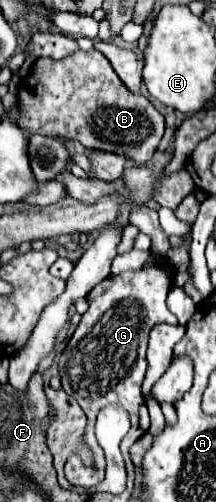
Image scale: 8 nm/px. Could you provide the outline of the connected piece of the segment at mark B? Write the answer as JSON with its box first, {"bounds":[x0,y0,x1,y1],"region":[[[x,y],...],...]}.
{"bounds":[18,51,164,165],"region":[[[76,51],[74,55],[54,61],[48,57],[40,57],[32,71],[28,73],[26,79],[20,83],[18,91],[18,101],[22,107],[22,117],[20,125],[30,131],[30,133],[40,133],[40,135],[50,135],[50,137],[66,137],[66,139],[78,139],[84,147],[90,149],[102,149],[102,151],[112,151],[126,155],[128,159],[134,159],[136,165],[144,165],[150,161],[154,155],[162,135],[164,135],[164,115],[144,97],[130,93],[116,71],[112,69],[110,61],[98,51]]]}

